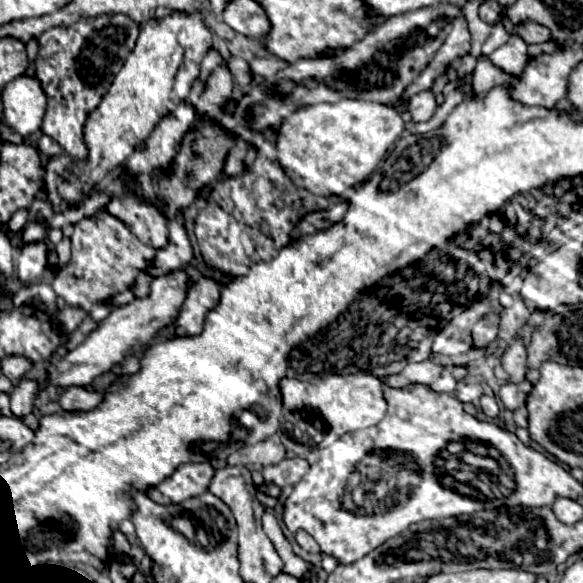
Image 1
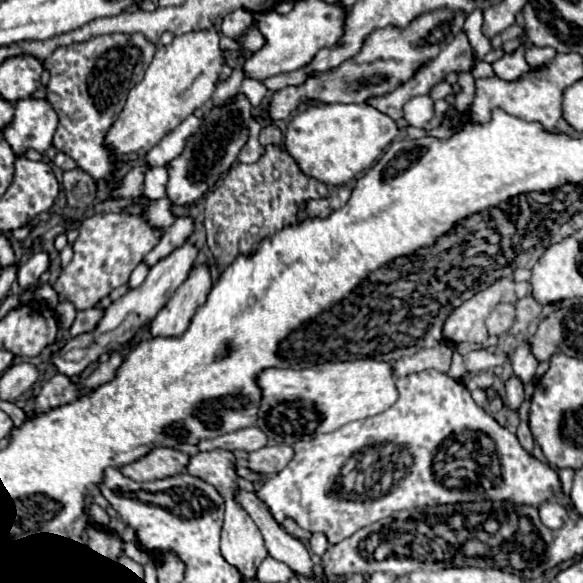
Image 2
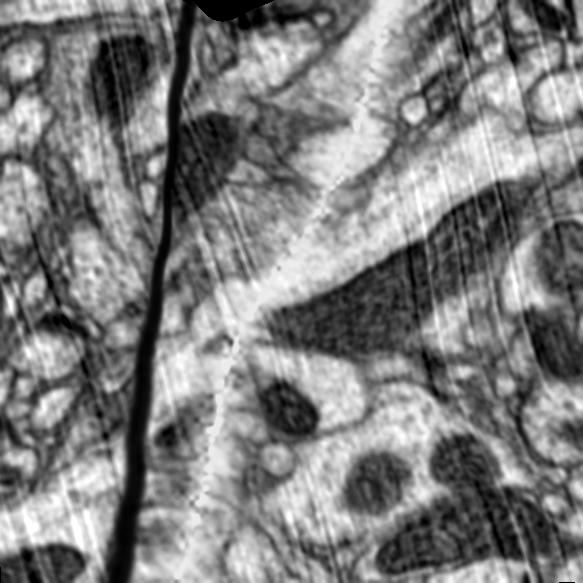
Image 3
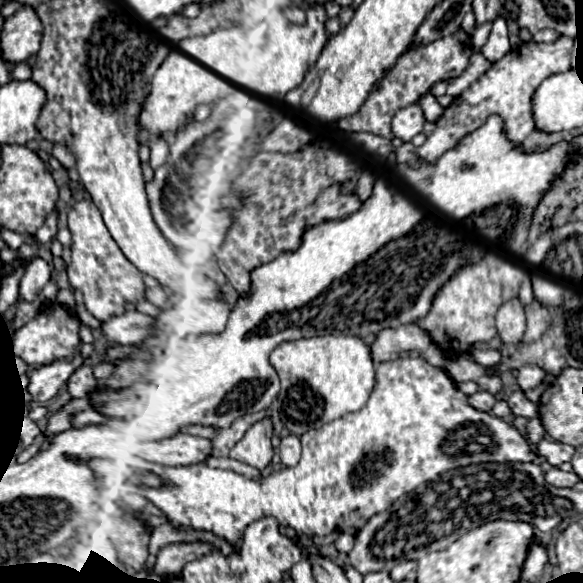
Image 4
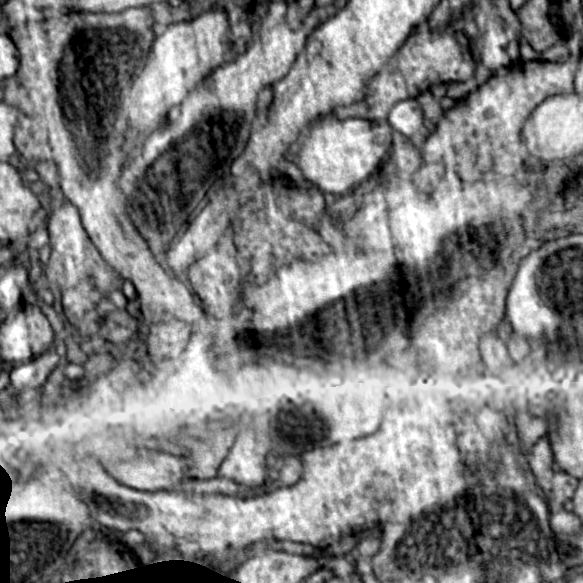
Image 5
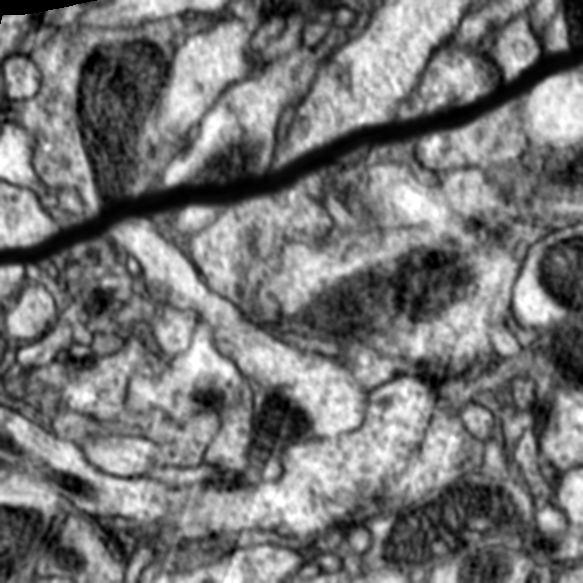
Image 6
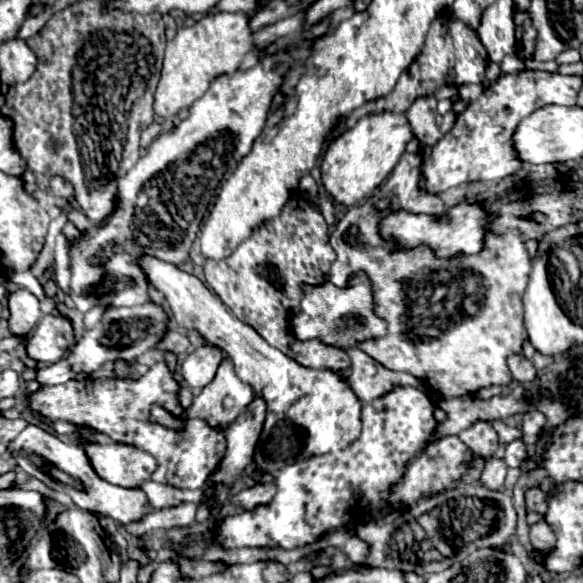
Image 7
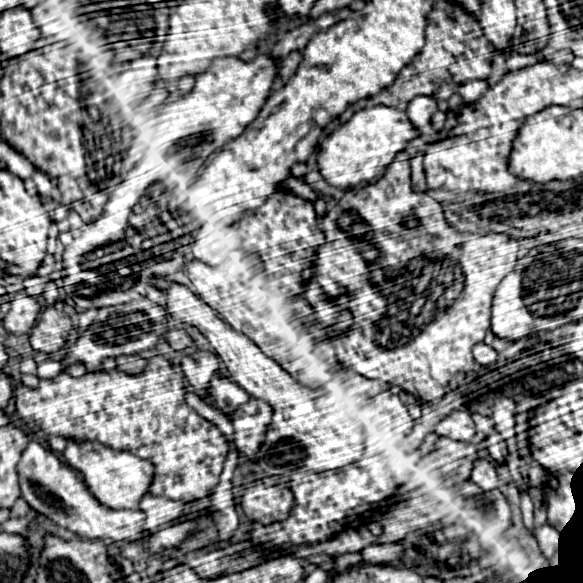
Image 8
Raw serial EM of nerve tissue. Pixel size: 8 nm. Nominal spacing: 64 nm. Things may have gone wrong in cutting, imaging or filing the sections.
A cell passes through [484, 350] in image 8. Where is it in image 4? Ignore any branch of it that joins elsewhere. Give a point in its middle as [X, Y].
[510, 322]

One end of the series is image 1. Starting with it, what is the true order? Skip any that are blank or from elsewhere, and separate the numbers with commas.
1, 2, 3, 4, 5, 6, 7, 8

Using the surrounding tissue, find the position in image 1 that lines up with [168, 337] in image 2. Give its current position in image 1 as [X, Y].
[191, 342]

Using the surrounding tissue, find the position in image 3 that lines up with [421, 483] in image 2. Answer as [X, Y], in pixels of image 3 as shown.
[426, 487]

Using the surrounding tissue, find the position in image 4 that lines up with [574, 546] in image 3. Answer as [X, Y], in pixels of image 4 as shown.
[575, 511]

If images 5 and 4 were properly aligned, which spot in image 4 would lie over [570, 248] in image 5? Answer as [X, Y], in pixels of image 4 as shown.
[569, 239]

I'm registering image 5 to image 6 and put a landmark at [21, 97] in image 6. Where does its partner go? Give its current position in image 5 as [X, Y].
[1, 75]

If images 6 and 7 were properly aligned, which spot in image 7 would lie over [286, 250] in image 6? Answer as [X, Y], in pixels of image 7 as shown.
[297, 281]

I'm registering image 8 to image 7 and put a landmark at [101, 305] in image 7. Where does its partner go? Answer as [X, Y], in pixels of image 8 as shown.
[99, 302]

